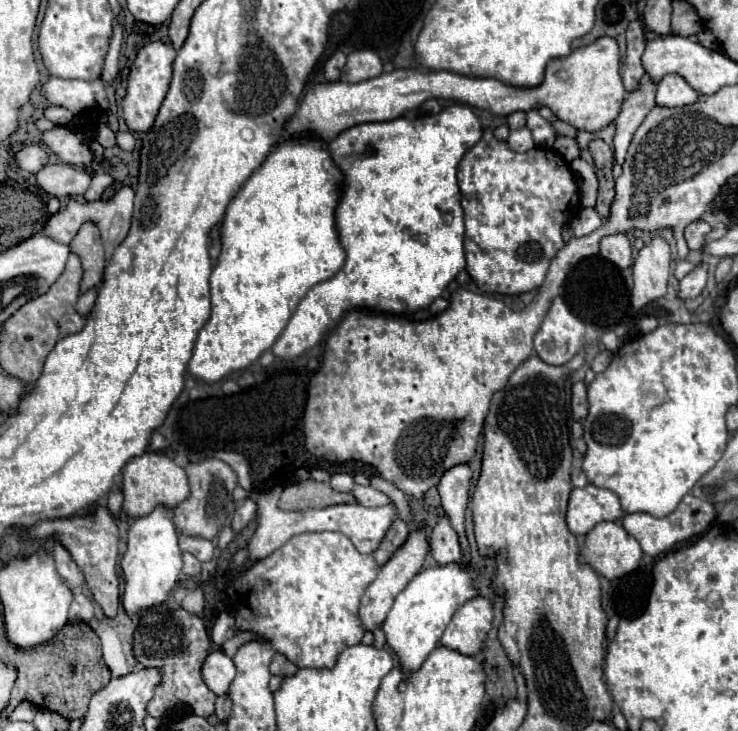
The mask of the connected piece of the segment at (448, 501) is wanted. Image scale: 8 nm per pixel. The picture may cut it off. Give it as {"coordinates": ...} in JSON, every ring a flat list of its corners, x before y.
{"coordinates":[[460,464,460,466,450,468,438,484,438,492,442,496,442,508,452,522,452,528,458,532,466,562,468,562,468,538,466,538,466,530,464,530,464,512,468,506,470,482,472,482,470,466]]}

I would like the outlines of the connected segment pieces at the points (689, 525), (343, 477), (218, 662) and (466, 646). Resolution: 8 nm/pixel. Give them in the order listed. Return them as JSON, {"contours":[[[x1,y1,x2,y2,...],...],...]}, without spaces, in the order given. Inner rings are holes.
{"contours":[[[686,494,682,498,682,502,680,502,680,506,670,516,666,516,666,518,654,518,650,514,642,514,642,512,626,514,624,520,622,520,622,526,624,526,624,530,628,530,628,534,632,534,640,542,640,548,642,548,644,554,656,558,662,552,674,548,676,544,686,542,686,538,704,534,710,528,710,524,714,522,714,518,716,518,716,510,714,510,712,504,708,504,708,502,696,502,692,494]],[[334,474,330,478,330,486,336,490,336,492,350,492,354,488,354,480,350,474]],[[214,650,214,652,210,652,210,656,206,658,206,662,202,666,202,676,204,676,206,686,216,696,224,696,230,688,230,682,236,676,236,666,234,666,232,658,226,656,222,650]],[[476,596,456,610,440,638,440,646,466,656,476,656,482,650,490,622,492,604,486,598]]]}

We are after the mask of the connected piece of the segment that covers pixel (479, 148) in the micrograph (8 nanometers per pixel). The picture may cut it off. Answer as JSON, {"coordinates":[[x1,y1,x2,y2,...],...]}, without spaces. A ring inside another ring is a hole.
{"coordinates":[[484,130,482,140,470,148,458,166,460,202,464,208,464,254,466,270,482,292,492,294,522,294,536,290,548,272,550,260,564,246,562,226,572,214,578,212,580,194,576,180,563,157,553,149,534,148,516,154,506,142,496,140,492,130]]}

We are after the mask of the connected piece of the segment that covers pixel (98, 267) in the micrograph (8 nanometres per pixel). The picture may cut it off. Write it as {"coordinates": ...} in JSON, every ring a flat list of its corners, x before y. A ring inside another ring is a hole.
{"coordinates":[[84,222,84,226,78,230,76,238,70,242,70,250,80,256,82,268,84,268,84,280,82,280,82,292,86,292,92,286,98,286,102,280,102,272,106,268,104,260,104,248,100,242,100,232,94,222]]}

